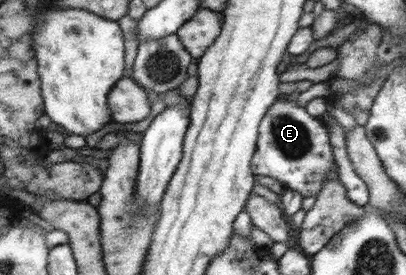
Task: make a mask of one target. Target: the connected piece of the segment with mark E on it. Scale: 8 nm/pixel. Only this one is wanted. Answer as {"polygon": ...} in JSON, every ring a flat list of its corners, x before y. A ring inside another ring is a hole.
{"polygon":[[280,97,266,111,259,125,259,136,251,159,252,173,266,175,298,191,302,197,317,195,324,179,334,169,335,157,326,124,310,115,306,108]]}

